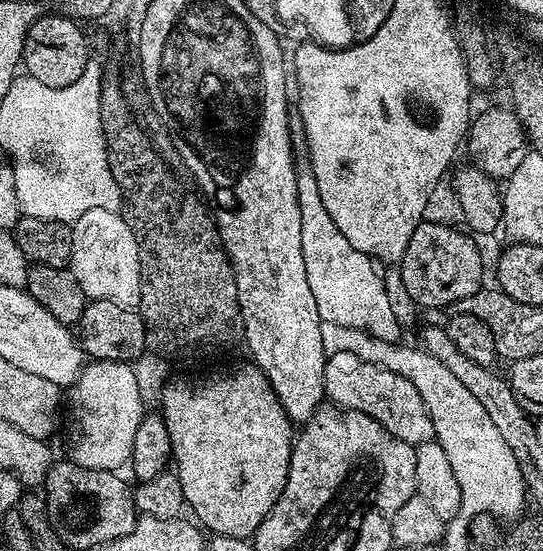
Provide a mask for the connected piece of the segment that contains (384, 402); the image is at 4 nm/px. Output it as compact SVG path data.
M332 352L326 357L323 391L330 403L369 414L369 418L381 422L381 426L385 426L389 434L401 438L401 442L418 446L434 437L433 422L425 410L425 402L417 386L393 370L357 358L357 354Z

